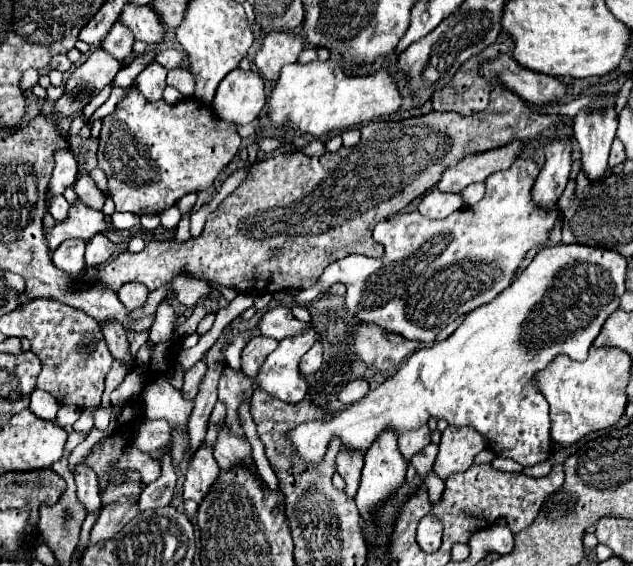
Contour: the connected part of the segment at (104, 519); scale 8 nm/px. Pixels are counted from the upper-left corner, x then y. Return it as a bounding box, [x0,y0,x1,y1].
[86,497,138,549]

